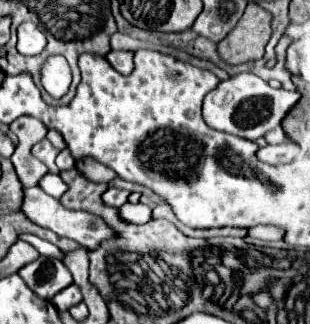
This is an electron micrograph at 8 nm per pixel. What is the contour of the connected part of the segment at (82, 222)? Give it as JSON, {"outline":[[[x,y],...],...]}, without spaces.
{"outline":[[[40,187],[24,189],[22,211],[38,225],[44,225],[50,231],[60,233],[60,237],[72,239],[72,235],[100,235],[100,243],[112,239],[112,231],[106,235],[104,219],[88,211],[66,209],[52,195],[44,193]]]}

